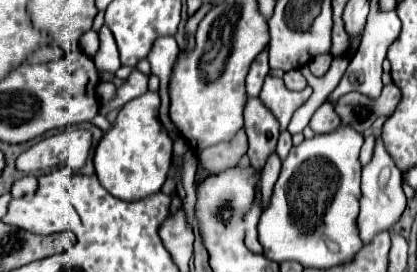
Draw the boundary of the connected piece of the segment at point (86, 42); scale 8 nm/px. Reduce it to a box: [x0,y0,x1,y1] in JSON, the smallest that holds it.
[81,29,99,57]

